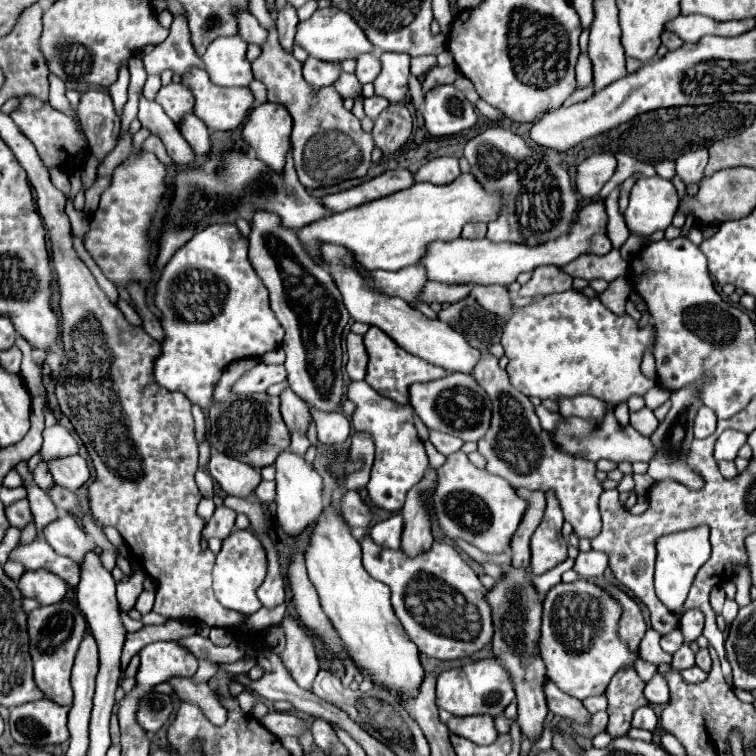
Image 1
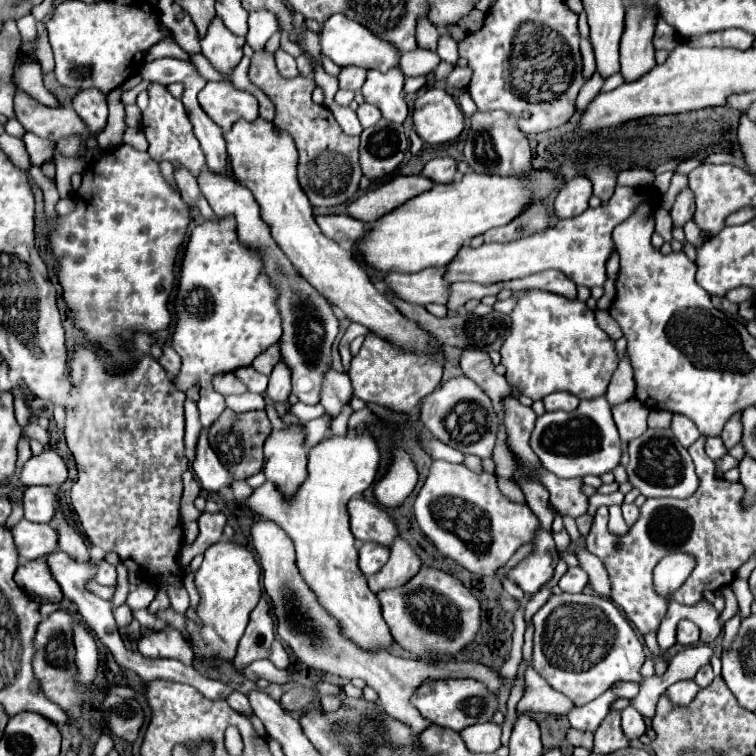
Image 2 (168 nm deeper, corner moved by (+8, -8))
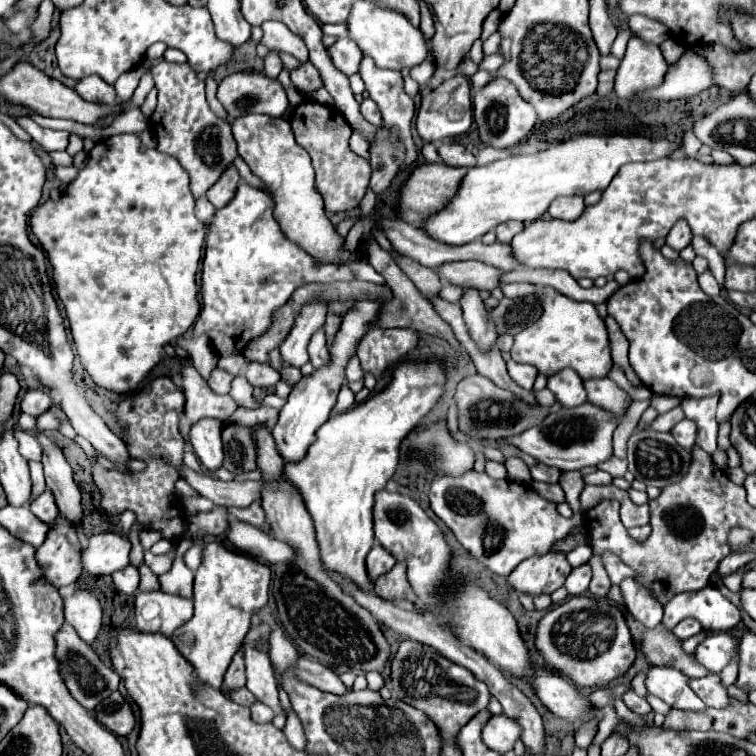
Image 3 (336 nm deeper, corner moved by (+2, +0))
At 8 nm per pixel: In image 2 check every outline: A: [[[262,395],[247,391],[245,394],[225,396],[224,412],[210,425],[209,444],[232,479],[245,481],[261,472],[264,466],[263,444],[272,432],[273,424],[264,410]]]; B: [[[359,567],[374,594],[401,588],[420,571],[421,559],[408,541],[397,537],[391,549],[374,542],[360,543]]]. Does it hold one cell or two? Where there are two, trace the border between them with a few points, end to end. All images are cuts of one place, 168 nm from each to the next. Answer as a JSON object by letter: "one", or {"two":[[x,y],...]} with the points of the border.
{"A":{"two":[[225,409],[228,408],[237,412],[263,409]]},"B":{"two":[[390,549],[385,564],[367,577]]}}

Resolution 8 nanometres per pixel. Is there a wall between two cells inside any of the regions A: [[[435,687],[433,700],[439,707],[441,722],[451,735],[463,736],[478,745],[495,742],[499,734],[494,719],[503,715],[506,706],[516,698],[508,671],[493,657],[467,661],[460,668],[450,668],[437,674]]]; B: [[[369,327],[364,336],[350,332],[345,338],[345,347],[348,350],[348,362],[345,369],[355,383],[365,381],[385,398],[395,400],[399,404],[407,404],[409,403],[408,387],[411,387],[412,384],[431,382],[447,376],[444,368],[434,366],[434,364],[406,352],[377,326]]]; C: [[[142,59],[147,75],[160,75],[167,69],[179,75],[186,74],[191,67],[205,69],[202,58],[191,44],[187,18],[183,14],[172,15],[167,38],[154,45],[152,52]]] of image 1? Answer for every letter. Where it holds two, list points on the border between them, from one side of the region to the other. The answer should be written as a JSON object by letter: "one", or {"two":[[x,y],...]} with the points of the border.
{"A":{"two":[[439,709],[442,708],[452,714],[461,716],[486,714],[494,718]]},"B":{"two":[[363,336],[362,342],[367,358],[365,380]]},"C":"one"}

